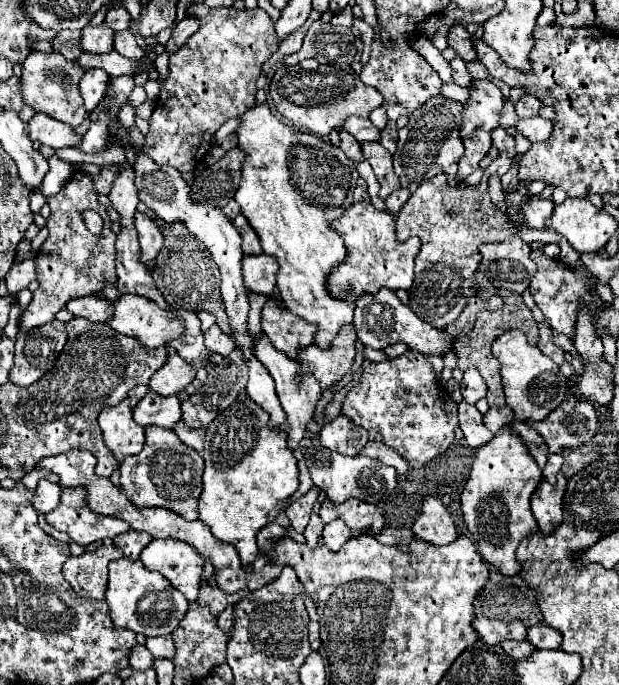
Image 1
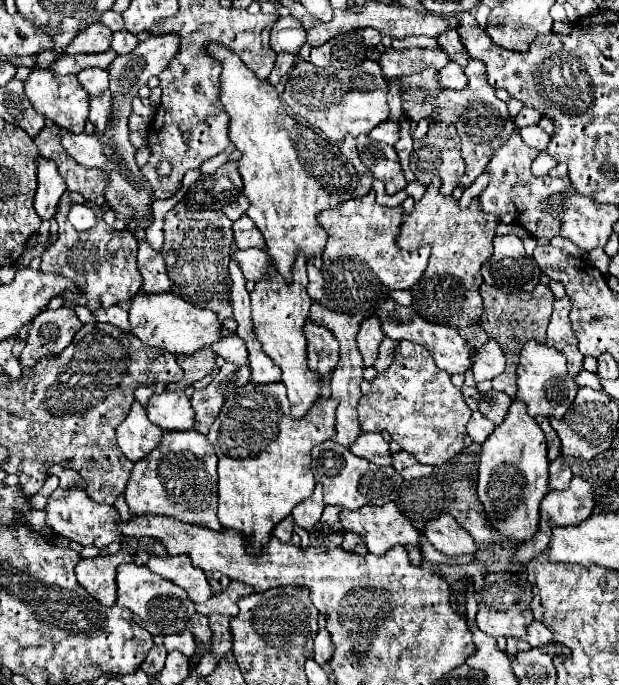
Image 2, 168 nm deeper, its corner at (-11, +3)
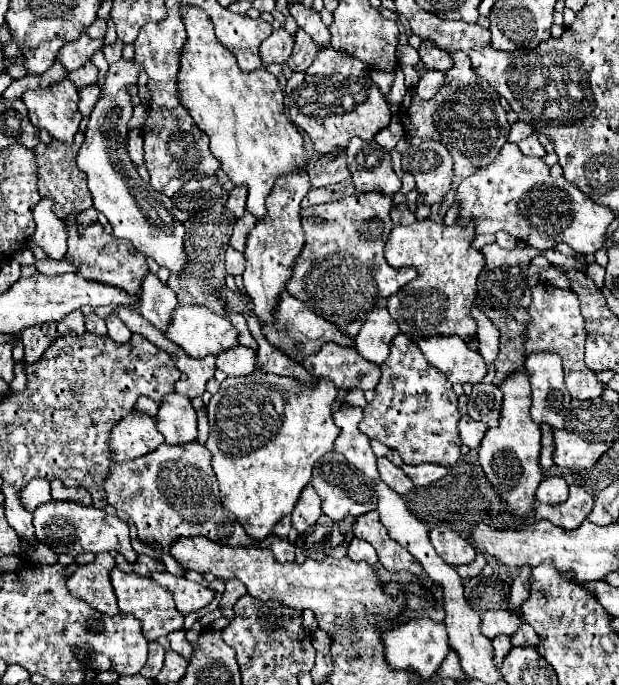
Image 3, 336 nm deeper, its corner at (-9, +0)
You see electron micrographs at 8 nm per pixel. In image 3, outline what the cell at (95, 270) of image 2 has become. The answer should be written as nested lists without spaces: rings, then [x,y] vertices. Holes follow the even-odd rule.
[[[70,214],[64,220],[68,226],[68,252],[66,252],[64,260],[78,266],[76,274],[86,280],[96,280],[100,284],[110,284],[114,288],[120,288],[128,294],[138,294],[142,278],[148,272],[146,258],[140,256],[140,252],[128,240],[116,238],[114,234],[106,234],[104,226],[98,222],[86,226],[86,230],[78,230],[74,224],[76,216],[78,214]]]

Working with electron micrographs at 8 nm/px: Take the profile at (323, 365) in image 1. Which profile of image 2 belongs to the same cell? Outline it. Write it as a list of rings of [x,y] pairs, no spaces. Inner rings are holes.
[[[370,317],[366,321],[362,321],[360,325],[360,333],[358,333],[358,349],[364,357],[364,367],[372,367],[376,357],[378,357],[378,347],[384,339],[384,331],[380,327],[380,319],[378,317]]]

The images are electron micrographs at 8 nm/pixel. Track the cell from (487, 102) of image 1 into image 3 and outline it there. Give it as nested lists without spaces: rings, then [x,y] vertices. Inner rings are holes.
[[[454,52],[454,68],[446,72],[446,82],[438,94],[430,100],[422,100],[416,90],[408,90],[404,96],[404,106],[400,106],[400,120],[404,118],[404,128],[408,136],[418,136],[422,140],[440,140],[446,144],[454,158],[454,178],[452,188],[442,200],[440,214],[444,214],[456,202],[456,190],[460,182],[472,176],[480,166],[486,166],[496,158],[500,148],[508,142],[510,124],[506,120],[506,110],[498,102],[498,94],[486,80],[478,78],[472,70],[470,58],[464,52]]]

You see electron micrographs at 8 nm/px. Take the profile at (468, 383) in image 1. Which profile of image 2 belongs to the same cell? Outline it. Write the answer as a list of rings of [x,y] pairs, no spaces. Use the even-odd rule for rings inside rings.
[[[488,339],[478,349],[478,353],[474,357],[472,373],[474,373],[476,383],[486,381],[486,379],[494,379],[496,375],[500,375],[504,371],[504,365],[506,365],[506,359],[504,359],[504,353],[502,353],[498,341],[496,339]]]

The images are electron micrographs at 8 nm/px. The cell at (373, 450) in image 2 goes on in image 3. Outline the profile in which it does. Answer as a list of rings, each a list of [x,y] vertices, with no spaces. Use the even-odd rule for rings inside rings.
[[[384,456],[384,458],[378,458],[378,472],[380,472],[380,480],[382,480],[384,484],[388,484],[388,486],[390,486],[394,492],[398,492],[398,494],[408,492],[408,490],[414,486],[412,480],[406,478],[404,472],[402,472],[398,466],[394,466],[386,456]]]

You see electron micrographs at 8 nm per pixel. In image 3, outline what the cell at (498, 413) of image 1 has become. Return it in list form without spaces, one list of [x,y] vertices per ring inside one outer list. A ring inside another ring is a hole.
[[[474,384],[468,396],[468,414],[486,426],[498,426],[502,396],[502,390],[494,384]]]

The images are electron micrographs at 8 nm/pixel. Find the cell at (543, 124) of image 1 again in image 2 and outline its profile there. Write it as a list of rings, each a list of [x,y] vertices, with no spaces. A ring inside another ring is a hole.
[[[532,125],[532,127],[526,127],[526,129],[520,129],[520,135],[524,139],[524,143],[536,151],[544,151],[548,147],[548,141],[550,141],[550,135],[544,133],[542,127],[538,125]]]

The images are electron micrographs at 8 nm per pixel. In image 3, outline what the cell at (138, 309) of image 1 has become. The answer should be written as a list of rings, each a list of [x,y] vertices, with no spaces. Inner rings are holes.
[[[178,306],[172,312],[170,324],[164,330],[164,336],[178,344],[190,358],[204,358],[208,354],[218,354],[222,350],[228,350],[238,344],[238,334],[234,326],[228,322],[228,318],[214,314],[212,310],[204,306]]]

